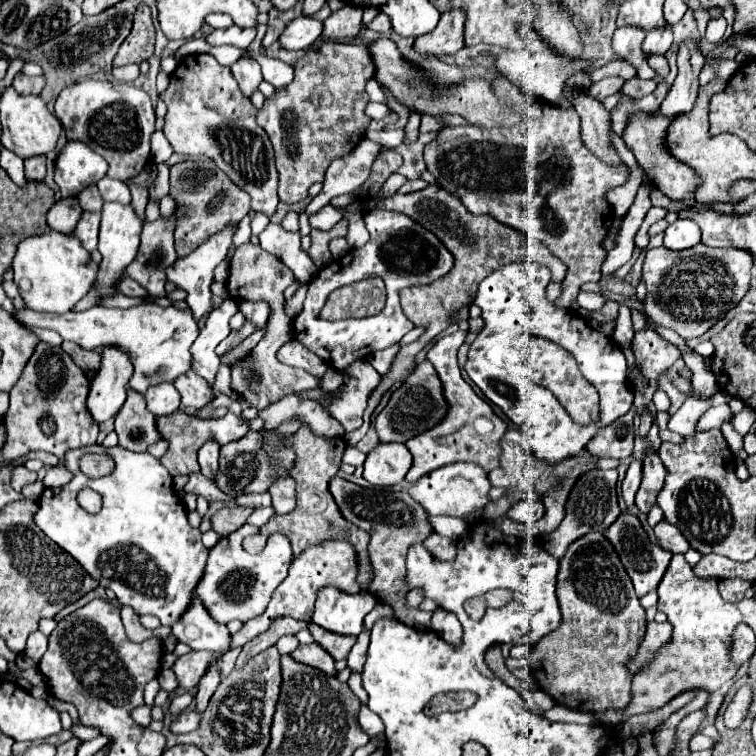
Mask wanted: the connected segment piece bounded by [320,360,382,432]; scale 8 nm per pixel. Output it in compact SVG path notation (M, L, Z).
M368 360L352 362L346 368L346 384L340 388L338 396L332 396L320 402L324 410L336 418L346 432L352 432L362 426L362 414L368 404L368 396L380 384L380 374L372 368Z

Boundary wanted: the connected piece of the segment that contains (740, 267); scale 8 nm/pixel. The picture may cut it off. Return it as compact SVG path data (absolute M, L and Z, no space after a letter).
M700 242L694 248L678 252L664 246L648 250L642 270L648 288L644 300L646 314L656 324L678 332L684 340L700 338L748 292L750 268L752 256L738 248L710 248Z

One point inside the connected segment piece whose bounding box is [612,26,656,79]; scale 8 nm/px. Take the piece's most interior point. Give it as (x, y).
(627, 43)

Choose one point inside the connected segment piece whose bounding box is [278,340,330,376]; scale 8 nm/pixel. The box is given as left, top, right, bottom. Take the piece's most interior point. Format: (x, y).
(294, 354)

